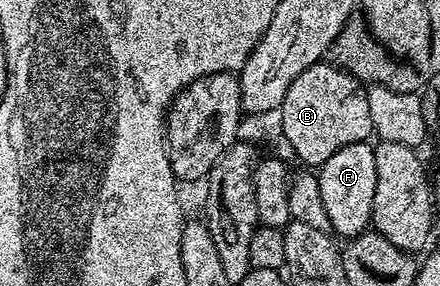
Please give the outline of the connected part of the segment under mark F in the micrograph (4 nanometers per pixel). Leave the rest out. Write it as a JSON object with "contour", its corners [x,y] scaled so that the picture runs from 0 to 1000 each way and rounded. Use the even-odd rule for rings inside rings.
{"contour":[[[836,493],[789,503],[789,517],[770,517],[752,559],[743,559],[718,598],[725,643],[725,685],[734,685],[734,720],[743,727],[743,762],[752,769],[755,815],[777,818],[777,836],[800,839],[814,818],[841,801],[848,773],[848,717],[852,713],[852,531]]]}

